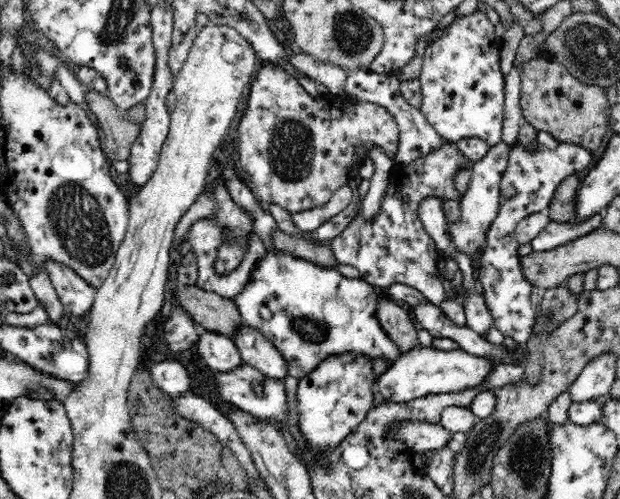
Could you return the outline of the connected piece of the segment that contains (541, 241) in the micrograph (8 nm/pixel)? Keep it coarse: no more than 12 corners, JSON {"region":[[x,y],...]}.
{"region":[[603,215],[581,225],[552,221],[531,240],[535,252],[601,228]]}

